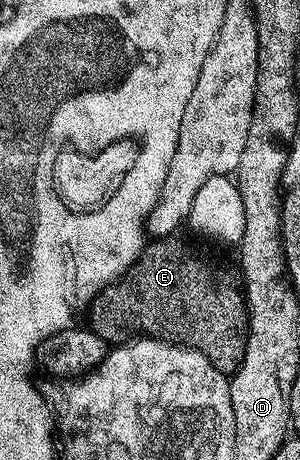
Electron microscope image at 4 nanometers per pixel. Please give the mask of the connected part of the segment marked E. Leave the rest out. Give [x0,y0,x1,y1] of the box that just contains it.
[89,236,247,375]

